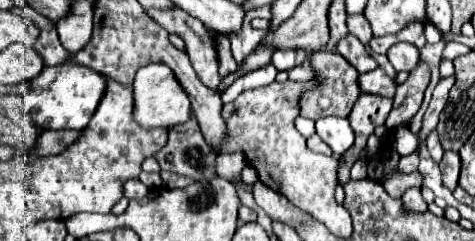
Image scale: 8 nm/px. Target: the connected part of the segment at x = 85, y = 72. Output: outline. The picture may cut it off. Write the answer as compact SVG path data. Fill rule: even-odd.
M66 62L62 66L44 68L32 82L30 92L24 96L24 112L44 130L62 130L74 128L84 130L96 112L104 92L108 86L108 78L92 68L78 66L74 62Z

